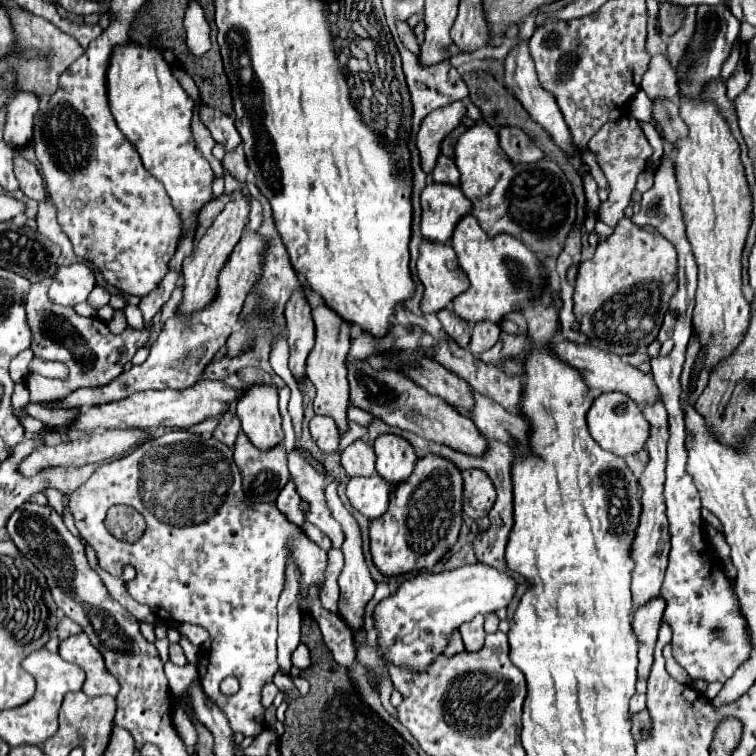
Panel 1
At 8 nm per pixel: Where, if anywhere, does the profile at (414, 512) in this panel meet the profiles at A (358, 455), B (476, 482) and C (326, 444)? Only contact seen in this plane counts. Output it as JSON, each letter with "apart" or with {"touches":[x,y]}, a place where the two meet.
{"A":"apart","B":{"touches":[462,496]},"C":"apart"}

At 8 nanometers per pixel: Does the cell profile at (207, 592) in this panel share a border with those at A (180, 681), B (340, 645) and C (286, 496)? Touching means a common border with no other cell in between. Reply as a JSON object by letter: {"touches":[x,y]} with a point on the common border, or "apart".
{"A":{"touches":[197,670]},"B":{"touches":[310,607]},"C":{"touches":[287,516]}}

